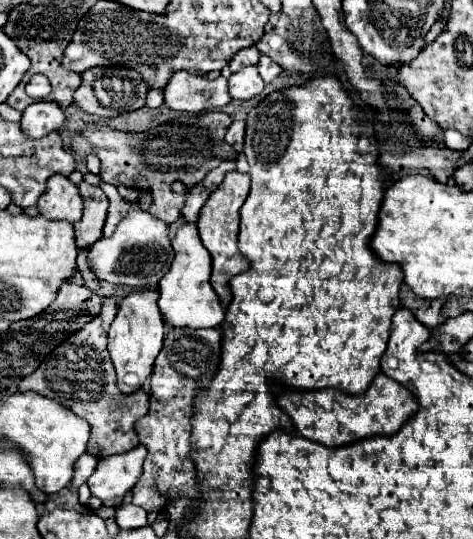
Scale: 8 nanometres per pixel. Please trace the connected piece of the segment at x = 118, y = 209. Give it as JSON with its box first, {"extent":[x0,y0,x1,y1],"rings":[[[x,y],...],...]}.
{"extent":[101,184,129,236],"rings":[[[101,184],[101,190],[105,192],[105,196],[109,198],[109,210],[107,210],[107,222],[103,228],[103,236],[111,236],[113,230],[117,228],[117,224],[125,218],[125,214],[129,212],[129,204],[119,196],[117,188],[113,184]]]}

